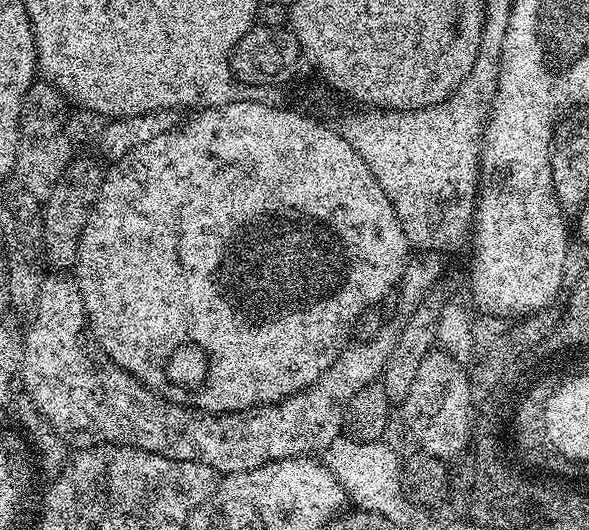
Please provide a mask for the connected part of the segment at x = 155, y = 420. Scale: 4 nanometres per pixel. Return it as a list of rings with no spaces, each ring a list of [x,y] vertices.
[[[65,272],[46,273],[43,284],[39,288],[39,300],[31,311],[31,317],[33,317],[33,323],[31,323],[30,326],[28,323],[27,329],[25,330],[25,351],[23,352],[23,380],[25,381],[25,385],[23,390],[27,395],[28,401],[32,402],[38,412],[49,421],[49,426],[63,439],[66,447],[84,448],[87,446],[100,446],[102,444],[107,446],[134,446],[140,450],[155,452],[159,456],[167,456],[171,460],[191,460],[195,464],[207,464],[221,476],[234,474],[235,472],[247,472],[251,468],[259,468],[263,464],[278,462],[284,458],[300,458],[302,456],[313,456],[318,452],[324,452],[335,439],[342,437],[345,424],[345,409],[351,400],[351,396],[355,396],[355,392],[359,392],[359,388],[367,388],[367,384],[371,384],[380,379],[383,368],[385,367],[385,361],[391,352],[391,348],[395,344],[398,332],[396,325],[385,326],[374,338],[369,338],[366,342],[359,343],[358,346],[356,346],[356,344],[350,345],[339,355],[337,362],[331,364],[331,368],[327,368],[327,372],[323,372],[323,376],[319,376],[319,380],[315,380],[310,386],[303,388],[298,394],[292,394],[289,398],[284,398],[282,402],[272,402],[269,406],[257,406],[254,410],[239,410],[236,414],[206,414],[205,411],[196,409],[192,405],[189,405],[189,407],[181,402],[169,402],[165,398],[161,398],[154,390],[148,390],[138,378],[131,376],[123,368],[119,368],[119,364],[112,362],[106,354],[101,353],[100,349],[94,348],[91,345],[89,322],[85,319],[83,296],[79,292],[79,284],[77,283],[76,277],[70,276]]]

